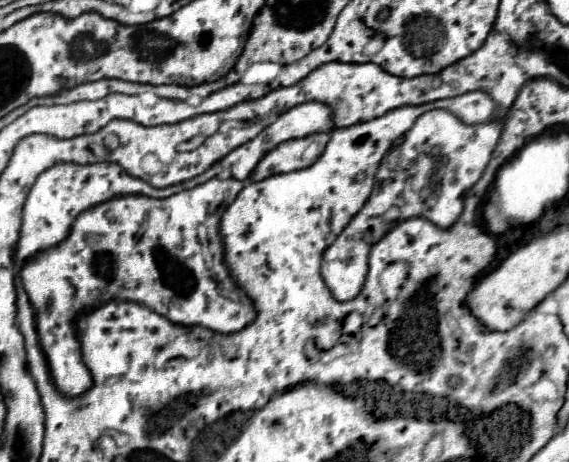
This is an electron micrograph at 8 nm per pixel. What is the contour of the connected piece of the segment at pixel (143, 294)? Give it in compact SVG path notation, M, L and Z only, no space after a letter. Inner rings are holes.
M216 177L167 199L113 197L83 211L65 241L39 251L23 265L21 279L35 309L39 341L59 391L77 395L91 385L75 331L75 317L85 307L119 297L143 303L171 323L201 325L215 333L235 333L255 319L249 297L233 283L223 263L219 217L244 187L243 182L231 179L234 185L229 183L230 187Z

